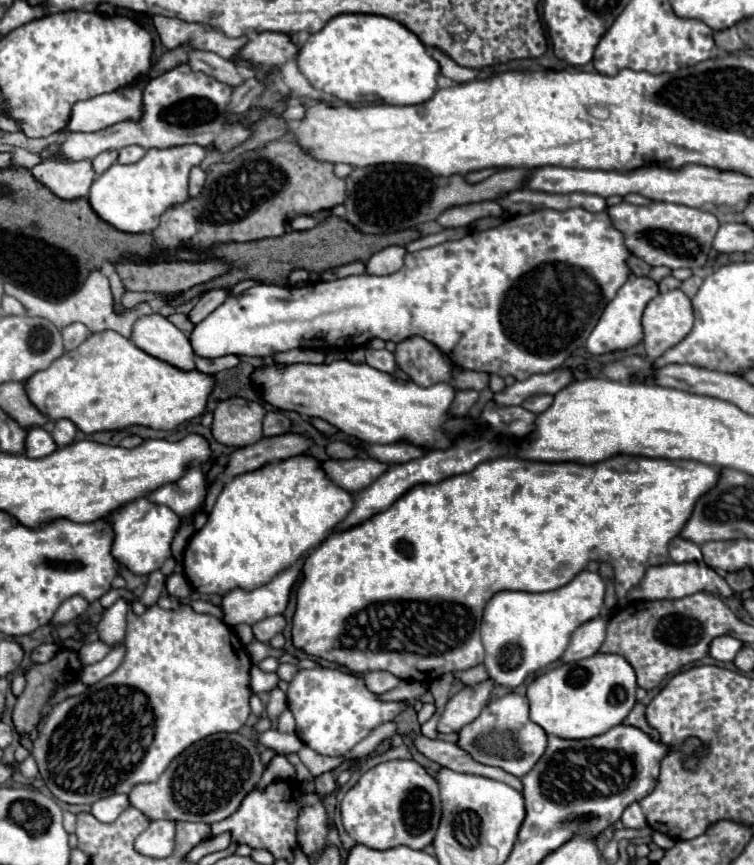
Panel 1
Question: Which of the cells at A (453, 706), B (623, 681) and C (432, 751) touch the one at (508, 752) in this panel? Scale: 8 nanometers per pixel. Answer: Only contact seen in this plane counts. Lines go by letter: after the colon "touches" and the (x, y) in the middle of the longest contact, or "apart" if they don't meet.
A: touches (475, 718)
B: touches (531, 719)
C: touches (486, 763)

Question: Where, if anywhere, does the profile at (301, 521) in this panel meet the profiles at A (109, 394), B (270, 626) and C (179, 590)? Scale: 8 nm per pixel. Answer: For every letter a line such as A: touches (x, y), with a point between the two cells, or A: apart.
A: apart
B: apart
C: touches (188, 583)

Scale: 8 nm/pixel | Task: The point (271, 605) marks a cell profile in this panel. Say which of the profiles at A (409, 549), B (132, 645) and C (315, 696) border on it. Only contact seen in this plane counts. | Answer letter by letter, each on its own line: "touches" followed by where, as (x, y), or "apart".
A: touches (302, 567)
B: touches (227, 623)
C: apart

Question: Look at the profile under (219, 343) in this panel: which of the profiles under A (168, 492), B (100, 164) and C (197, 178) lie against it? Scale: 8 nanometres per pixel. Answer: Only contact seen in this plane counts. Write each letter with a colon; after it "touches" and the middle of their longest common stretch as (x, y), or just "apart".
A: apart
B: apart
C: apart

